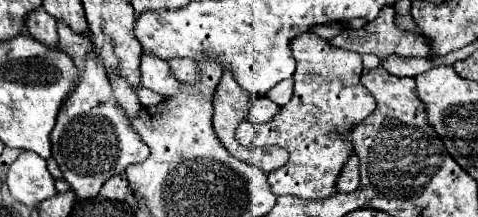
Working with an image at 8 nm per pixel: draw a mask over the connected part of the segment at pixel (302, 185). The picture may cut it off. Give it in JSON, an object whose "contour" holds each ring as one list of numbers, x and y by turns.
{"contour":[[314,32,296,36,290,42,290,48,296,60,296,88,290,104,280,106,280,112,270,122,254,124,244,120,238,126,236,136,244,146,280,146,288,150,288,162,268,174,268,184,276,196,290,194,302,200,320,200,336,194,336,178,342,164,352,154,350,142,336,140,332,134,346,134,354,124,372,114,376,110,376,100,360,82,360,54,334,48]]}

